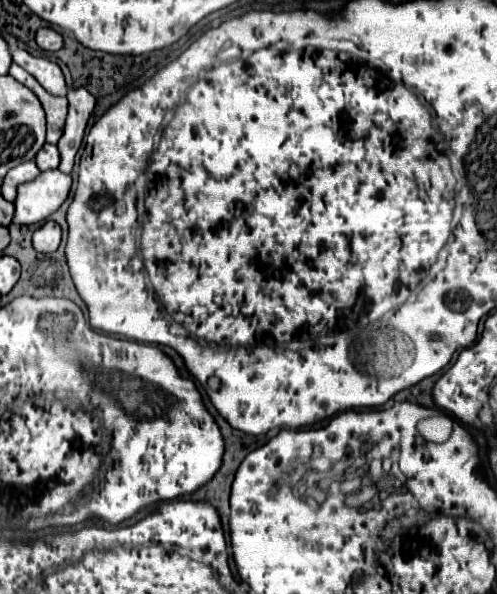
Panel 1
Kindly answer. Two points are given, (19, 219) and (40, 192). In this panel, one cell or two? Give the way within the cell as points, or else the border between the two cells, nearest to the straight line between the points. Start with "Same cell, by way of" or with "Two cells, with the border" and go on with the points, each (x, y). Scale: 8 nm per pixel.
Same cell, by way of (34, 214)

